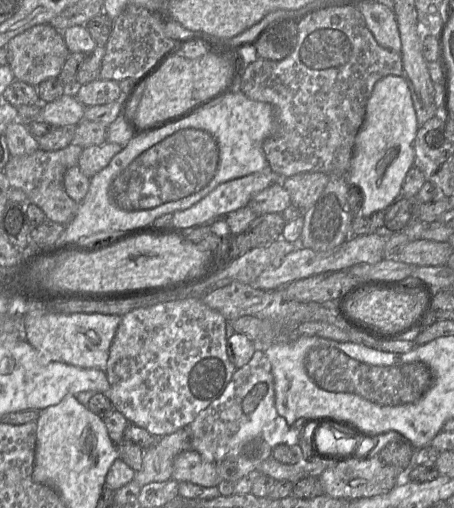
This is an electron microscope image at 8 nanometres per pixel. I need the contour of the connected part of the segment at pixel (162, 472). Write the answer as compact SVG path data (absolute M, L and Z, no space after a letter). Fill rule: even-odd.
M188 427L158 438L143 454L143 464L135 473L140 487L151 482L163 482L172 478L173 461L182 451L191 449Z

